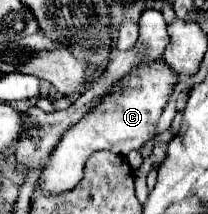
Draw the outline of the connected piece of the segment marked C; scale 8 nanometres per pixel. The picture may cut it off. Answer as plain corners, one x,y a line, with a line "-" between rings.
156,59
154,63
142,61
136,67
136,71
132,71
128,77
124,77
116,85
114,93
108,95
102,101
102,105
92,109
80,123
76,123
74,127
70,127
64,133
60,143
54,147
50,159
46,161
36,185
46,191
54,191
54,193
68,191
82,179
84,163
94,151
108,149
116,155
126,157
130,151
140,149
154,135
156,121
158,121
162,107
166,105
176,81
178,81
176,73
170,71
170,67
166,67
166,63
162,59

